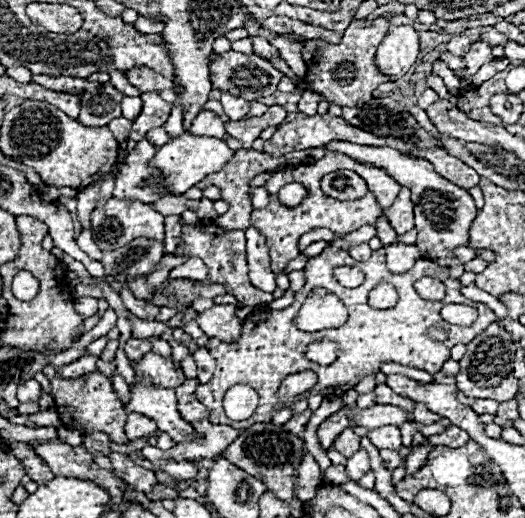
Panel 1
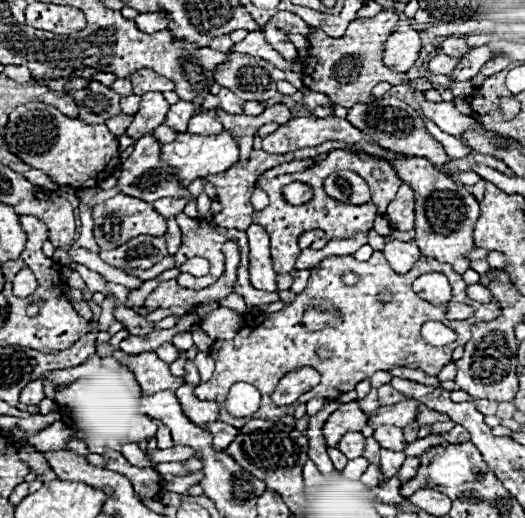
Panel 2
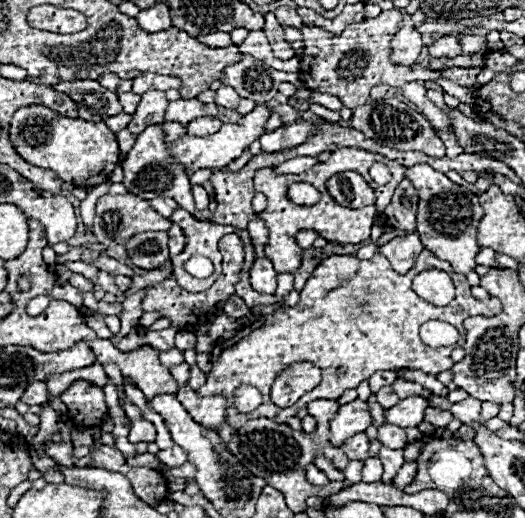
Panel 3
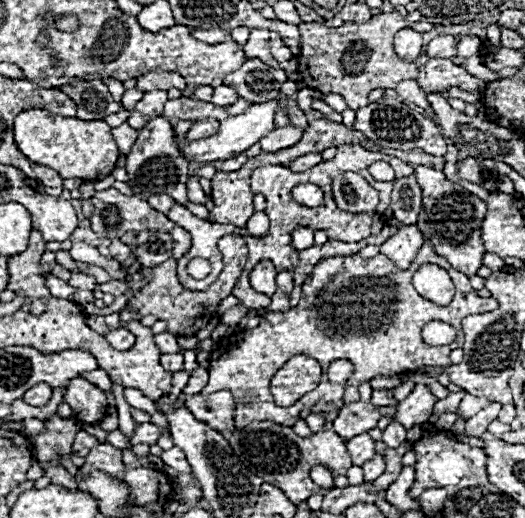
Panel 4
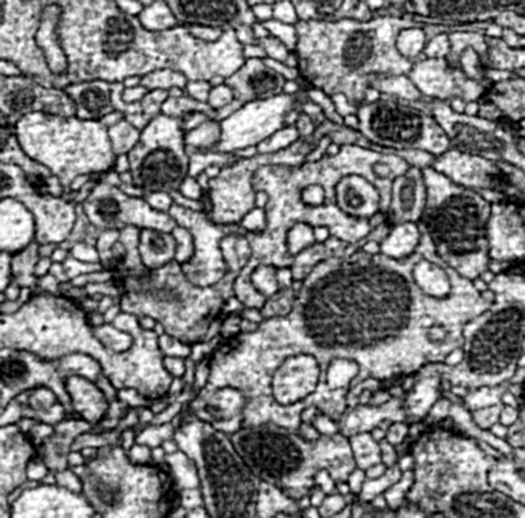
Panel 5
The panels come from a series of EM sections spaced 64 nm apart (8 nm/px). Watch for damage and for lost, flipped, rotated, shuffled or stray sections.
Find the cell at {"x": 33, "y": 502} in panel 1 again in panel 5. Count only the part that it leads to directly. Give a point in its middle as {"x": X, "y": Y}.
{"x": 49, "y": 517}

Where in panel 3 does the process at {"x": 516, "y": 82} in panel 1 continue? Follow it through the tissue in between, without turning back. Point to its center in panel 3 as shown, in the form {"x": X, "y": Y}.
{"x": 524, "y": 79}

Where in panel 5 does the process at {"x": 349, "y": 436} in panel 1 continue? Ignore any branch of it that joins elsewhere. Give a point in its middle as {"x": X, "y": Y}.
{"x": 366, "y": 450}

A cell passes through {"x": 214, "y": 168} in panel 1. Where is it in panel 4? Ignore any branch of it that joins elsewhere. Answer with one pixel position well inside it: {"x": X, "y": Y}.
{"x": 238, "y": 133}

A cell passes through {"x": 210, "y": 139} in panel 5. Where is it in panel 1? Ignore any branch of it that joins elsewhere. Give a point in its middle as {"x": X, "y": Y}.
{"x": 207, "y": 124}

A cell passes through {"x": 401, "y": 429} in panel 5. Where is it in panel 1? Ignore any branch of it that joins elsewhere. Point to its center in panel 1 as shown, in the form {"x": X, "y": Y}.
{"x": 389, "y": 437}

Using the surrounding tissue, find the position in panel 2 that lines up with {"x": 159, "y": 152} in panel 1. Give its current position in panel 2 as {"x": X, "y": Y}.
{"x": 159, "y": 152}

